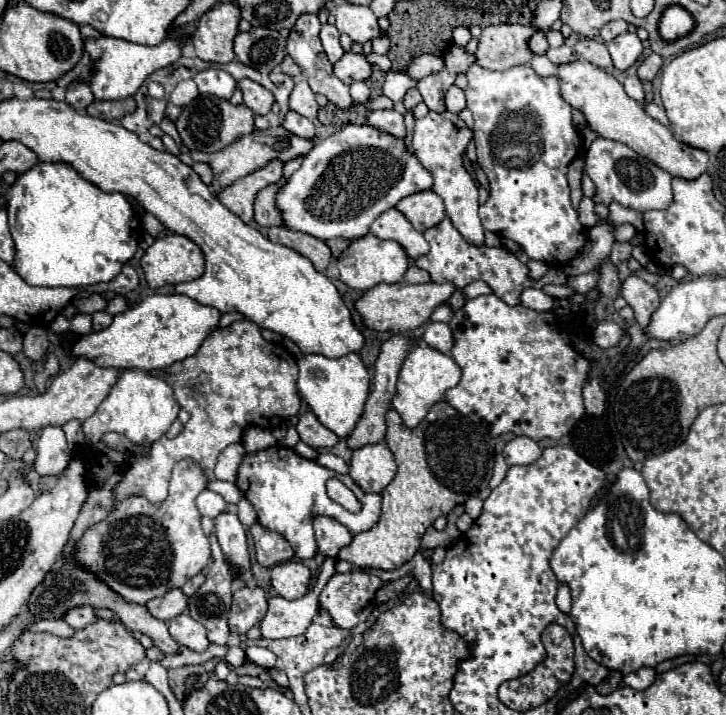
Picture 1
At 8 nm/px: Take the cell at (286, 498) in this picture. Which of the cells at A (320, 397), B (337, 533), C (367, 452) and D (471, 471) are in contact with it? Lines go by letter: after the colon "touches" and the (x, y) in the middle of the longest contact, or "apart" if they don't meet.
A: apart
B: touches (330, 517)
C: touches (360, 487)
D: touches (376, 521)

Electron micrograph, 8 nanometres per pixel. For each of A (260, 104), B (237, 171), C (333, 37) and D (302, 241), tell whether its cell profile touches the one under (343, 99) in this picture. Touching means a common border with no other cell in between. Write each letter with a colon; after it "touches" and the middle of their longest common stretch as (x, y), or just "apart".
A: apart
B: apart
C: touches (323, 46)
D: apart

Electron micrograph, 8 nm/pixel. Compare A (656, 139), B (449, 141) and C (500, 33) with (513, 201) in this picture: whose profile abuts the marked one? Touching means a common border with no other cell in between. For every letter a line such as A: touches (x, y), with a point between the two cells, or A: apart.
A: touches (560, 95)
B: touches (480, 219)
C: touches (498, 69)

